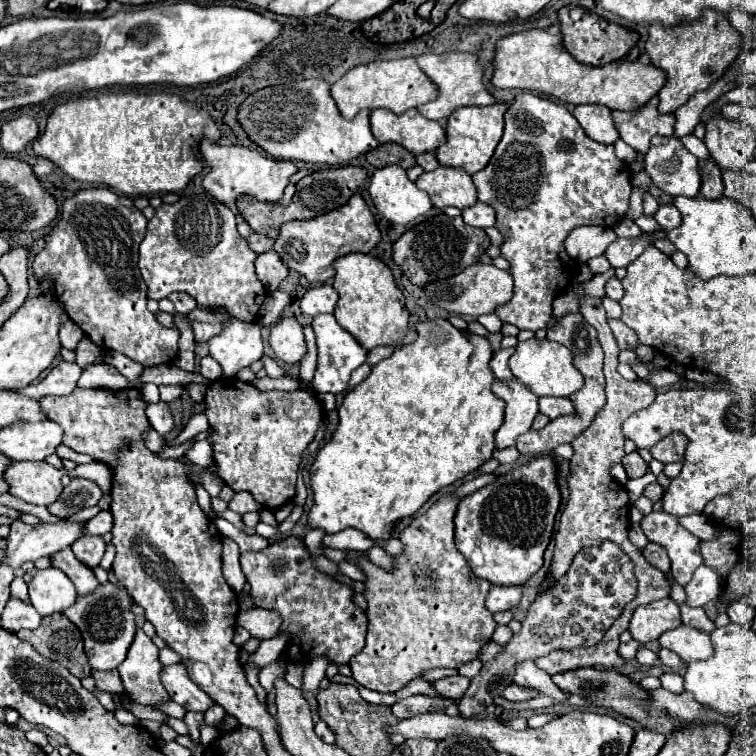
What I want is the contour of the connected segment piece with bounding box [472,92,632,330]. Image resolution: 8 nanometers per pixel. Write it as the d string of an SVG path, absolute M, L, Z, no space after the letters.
M532 92L518 94L504 120L504 136L492 160L486 168L476 172L472 180L478 190L478 200L496 210L496 228L504 236L500 250L510 262L510 274L514 278L514 296L508 304L496 310L496 316L502 322L518 326L520 330L540 330L554 324L556 318L552 318L552 300L556 294L566 290L578 272L578 262L572 260L564 250L564 238L578 226L614 226L626 216L628 198L632 192L630 166L616 158L612 144L600 144L588 138L578 120L564 106L534 96Z

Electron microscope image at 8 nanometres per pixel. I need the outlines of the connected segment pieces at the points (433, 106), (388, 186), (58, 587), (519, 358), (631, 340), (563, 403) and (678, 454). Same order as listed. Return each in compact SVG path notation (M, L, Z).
M444 52L444 54L422 54L416 58L418 66L426 72L426 76L438 86L440 94L436 100L422 104L418 110L430 120L442 120L448 118L448 114L460 106L488 106L494 104L496 98L486 90L482 78L484 78L484 66L478 62L476 54L466 52Z
M384 166L370 178L370 196L376 210L392 224L408 224L432 210L432 202L400 166Z
M50 566L34 572L32 582L28 584L28 596L40 616L50 616L74 604L76 588L62 570Z
M530 338L526 342L518 342L516 352L510 358L510 370L518 380L522 380L538 396L570 396L576 390L580 390L580 386L584 384L582 374L572 362L570 350L546 338L544 340Z
M610 320L610 328L612 328L612 334L614 334L616 344L618 344L620 350L636 350L640 340L636 338L636 334L622 320Z
M540 398L540 412L554 420L564 414L574 414L574 406L570 398Z
M672 432L660 442L656 442L656 446L650 448L650 454L654 460L672 462L672 460L682 460L684 450L686 450L686 438L680 432Z

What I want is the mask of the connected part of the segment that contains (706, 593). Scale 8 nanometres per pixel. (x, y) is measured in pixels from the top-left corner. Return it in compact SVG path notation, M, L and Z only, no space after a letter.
M702 564L684 590L688 596L688 606L704 606L720 596L720 576L716 574L716 570Z

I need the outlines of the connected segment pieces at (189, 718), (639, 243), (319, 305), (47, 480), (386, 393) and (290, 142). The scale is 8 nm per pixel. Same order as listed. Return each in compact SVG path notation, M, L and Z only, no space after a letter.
M188 711L184 717L184 722L188 726L191 739L195 743L200 743L200 723L204 718L201 712Z
M646 234L638 238L616 238L606 248L606 256L614 268L626 268L644 250L646 250Z
M322 284L318 288L310 288L304 294L300 308L304 314L316 316L316 314L324 314L324 312L334 312L336 302L338 302L338 292L330 284Z
M12 462L12 466L6 470L6 482L10 484L10 494L22 498L24 502L48 506L62 494L62 474L64 470L56 470L48 462Z
M442 318L420 322L420 324L416 324L416 330L418 330L418 338L412 344L398 348L390 358L378 362L372 368L370 376L346 394L346 398L340 406L340 412L338 412L338 416L340 416L338 428L332 434L330 442L326 442L324 448L318 452L318 456L310 468L310 486L312 486L312 494L314 494L314 504L308 512L308 526L310 528L320 528L326 534L336 534L344 528L356 528L356 530L364 532L370 540L374 540L378 546L382 546L382 542L392 536L398 520L414 516L438 490L454 484L456 480L462 480L470 472L476 472L486 460L492 458L492 452L496 448L494 446L494 432L504 422L504 402L500 398L496 398L490 390L494 374L488 366L488 362L492 358L492 348L490 348L488 338L460 332L448 320L442 320Z
M322 78L262 88L244 100L238 110L238 120L262 150L282 160L344 166L380 144L370 132L370 110L360 110L354 120L342 118L330 96L330 86Z

